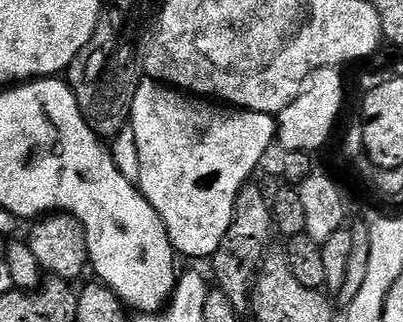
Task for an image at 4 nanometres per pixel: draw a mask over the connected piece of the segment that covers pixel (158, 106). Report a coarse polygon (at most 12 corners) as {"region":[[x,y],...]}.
{"region":[[144,79],[136,184],[213,258],[275,144],[269,113]]}

